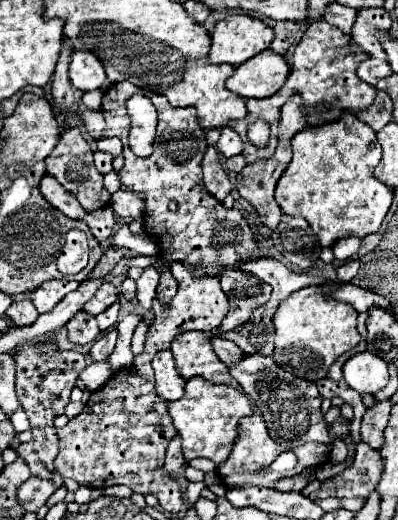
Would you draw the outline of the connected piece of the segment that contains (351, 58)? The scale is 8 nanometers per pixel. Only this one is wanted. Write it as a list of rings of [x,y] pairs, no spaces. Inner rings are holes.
[[[320,19],[312,27],[308,27],[306,33],[304,33],[304,37],[300,39],[300,43],[294,49],[292,69],[290,69],[290,75],[286,79],[284,87],[276,95],[272,95],[272,97],[248,99],[246,101],[248,115],[244,119],[240,119],[240,121],[228,123],[242,137],[242,141],[244,141],[242,155],[246,157],[246,163],[254,163],[258,159],[266,159],[266,157],[270,157],[274,153],[274,147],[276,147],[276,127],[278,127],[278,121],[280,121],[280,107],[296,91],[302,93],[302,99],[304,99],[302,111],[306,115],[306,123],[312,125],[312,127],[328,123],[332,119],[338,119],[342,111],[358,113],[364,107],[370,107],[372,101],[374,101],[374,97],[372,97],[374,93],[356,75],[358,61],[364,61],[364,59],[368,59],[368,55],[364,55],[364,51],[354,43],[354,39],[350,35],[344,35],[338,27],[326,23],[324,19]],[[256,119],[264,119],[270,125],[270,139],[268,139],[266,147],[256,147],[246,137],[248,125],[254,123]]]

